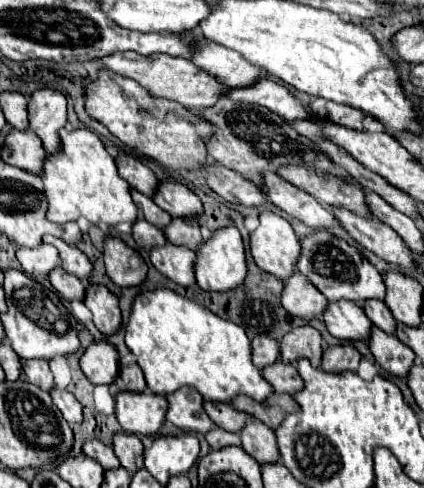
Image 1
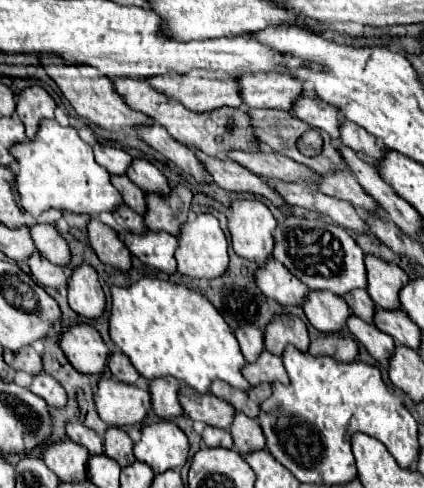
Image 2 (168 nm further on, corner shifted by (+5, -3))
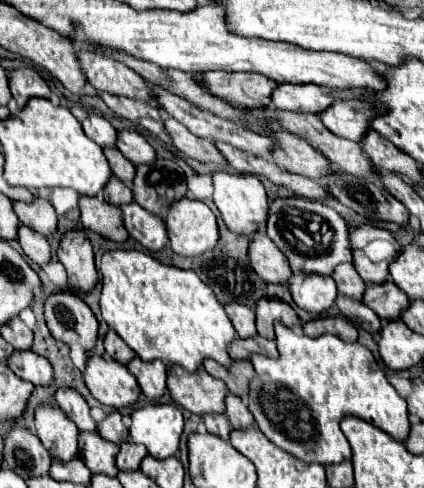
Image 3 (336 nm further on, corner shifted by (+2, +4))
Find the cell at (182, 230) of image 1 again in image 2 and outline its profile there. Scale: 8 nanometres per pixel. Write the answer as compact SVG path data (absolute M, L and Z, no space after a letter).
M178 186L172 190L168 198L146 194L148 212L144 216L146 228L152 232L168 232L178 236L182 224L188 220L192 192L186 186Z

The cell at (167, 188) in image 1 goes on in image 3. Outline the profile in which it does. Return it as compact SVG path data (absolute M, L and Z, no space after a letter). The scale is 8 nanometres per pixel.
M123 127L117 133L117 149L133 163L133 165L149 165L155 161L155 149L147 143L147 139L135 129Z

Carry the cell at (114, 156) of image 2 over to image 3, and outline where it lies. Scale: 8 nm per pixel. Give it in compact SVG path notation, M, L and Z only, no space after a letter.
M89 115L87 119L81 121L81 125L83 125L85 135L89 135L89 139L93 139L97 145L101 145L101 147L113 147L115 145L117 131L101 115Z

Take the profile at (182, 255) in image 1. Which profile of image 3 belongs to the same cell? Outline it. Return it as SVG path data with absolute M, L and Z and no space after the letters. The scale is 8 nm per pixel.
M137 203L121 205L121 211L123 211L125 229L143 247L147 247L149 251L159 251L169 243L167 229L165 229L165 223L161 217L149 213L147 209L143 209Z

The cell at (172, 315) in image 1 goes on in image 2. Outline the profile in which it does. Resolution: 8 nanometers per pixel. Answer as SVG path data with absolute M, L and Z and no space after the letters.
M142 278L130 288L112 288L112 310L110 310L110 338L114 344L130 358L134 368L146 380L174 376L186 382L200 394L208 394L214 380L228 382L238 390L250 388L248 380L242 376L242 368L246 364L238 340L220 312L198 292L188 290L186 286L156 280L156 278Z

